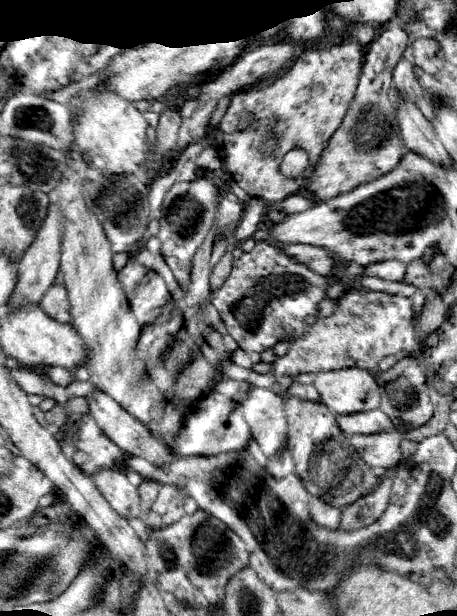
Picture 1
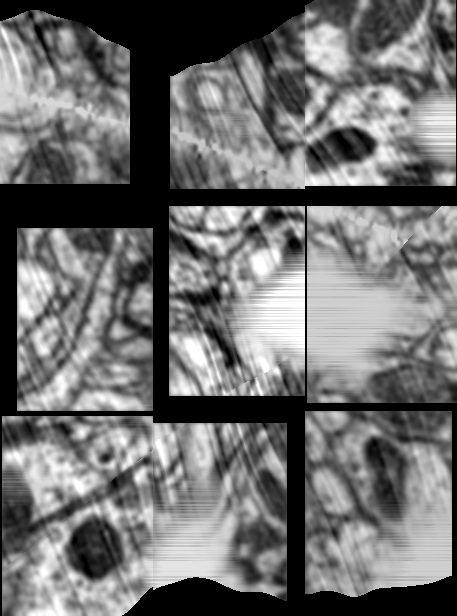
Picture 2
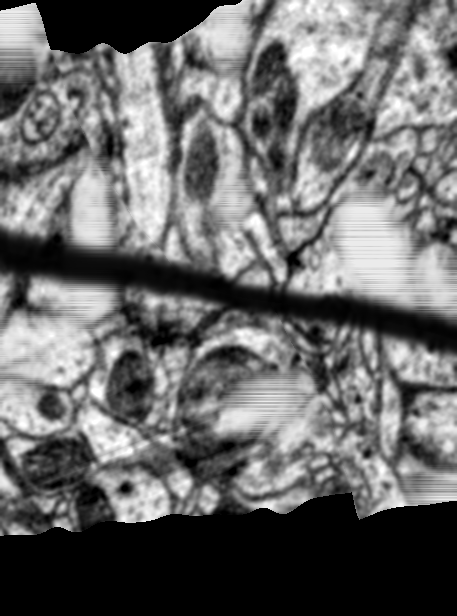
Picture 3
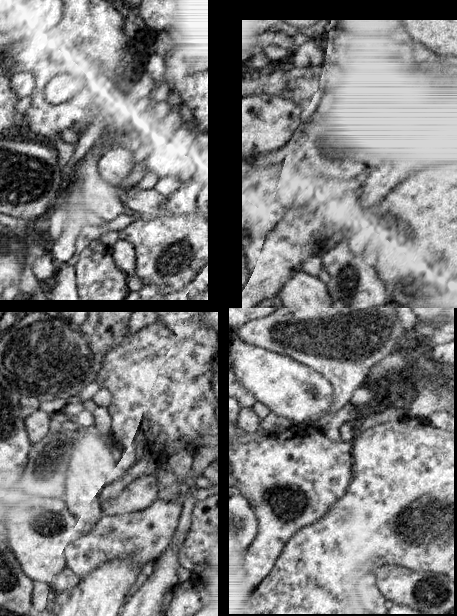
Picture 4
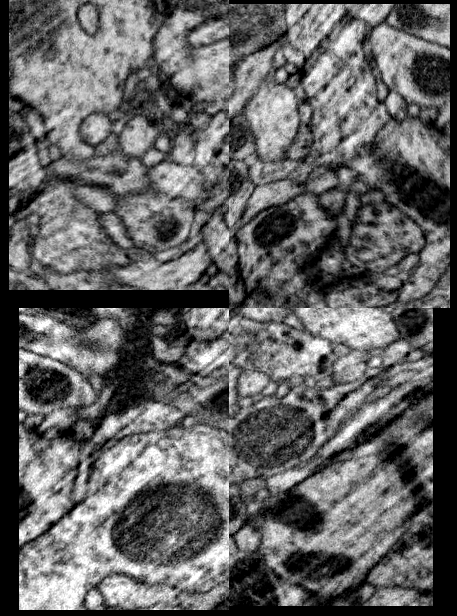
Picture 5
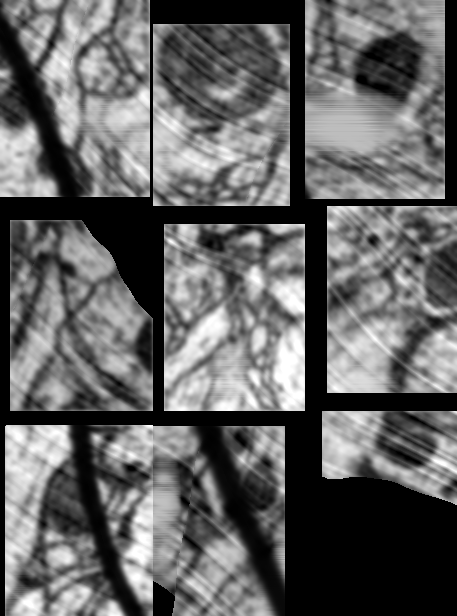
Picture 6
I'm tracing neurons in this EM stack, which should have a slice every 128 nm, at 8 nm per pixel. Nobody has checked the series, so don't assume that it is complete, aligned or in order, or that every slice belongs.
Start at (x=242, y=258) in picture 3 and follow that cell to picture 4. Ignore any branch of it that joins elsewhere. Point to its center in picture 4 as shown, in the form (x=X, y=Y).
(x=304, y=296)

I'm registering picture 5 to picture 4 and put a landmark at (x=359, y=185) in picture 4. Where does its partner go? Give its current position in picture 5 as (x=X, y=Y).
(x=285, y=475)

